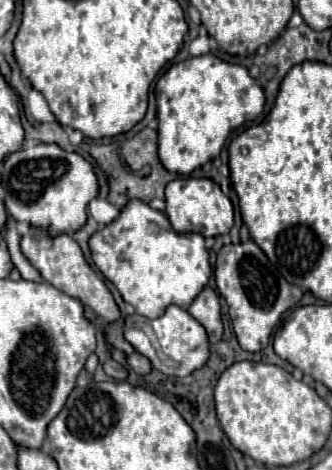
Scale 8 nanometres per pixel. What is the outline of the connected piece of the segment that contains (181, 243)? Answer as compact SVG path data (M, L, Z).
M130 200L114 222L88 240L98 270L116 286L124 302L132 304L136 314L146 318L162 316L170 304L190 306L212 274L204 236L178 234L164 226L170 226L164 212L150 208L142 200Z

